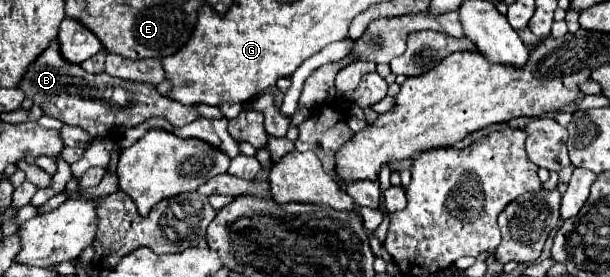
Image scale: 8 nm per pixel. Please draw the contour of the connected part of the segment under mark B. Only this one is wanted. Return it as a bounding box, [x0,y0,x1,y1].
[18,40,198,138]

